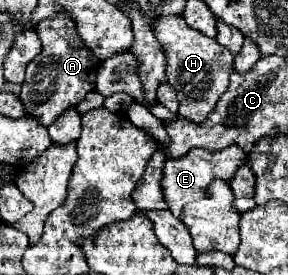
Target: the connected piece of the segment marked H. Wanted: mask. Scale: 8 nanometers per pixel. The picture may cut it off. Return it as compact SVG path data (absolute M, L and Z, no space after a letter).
M157 16L151 18L149 24L165 50L167 82L177 92L181 118L189 118L191 122L203 122L211 114L211 110L215 110L221 94L229 86L229 74L233 72L231 52L225 50L225 46L217 44L217 40L189 28L181 16Z

